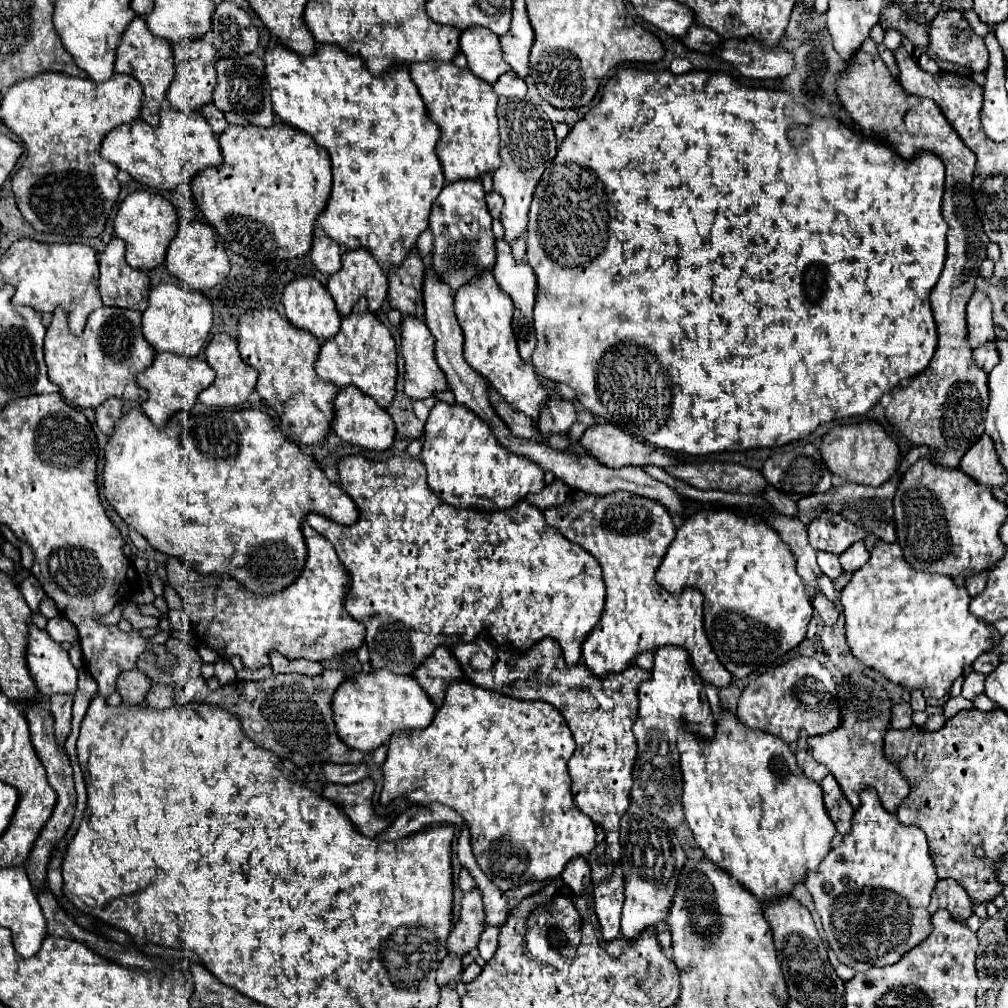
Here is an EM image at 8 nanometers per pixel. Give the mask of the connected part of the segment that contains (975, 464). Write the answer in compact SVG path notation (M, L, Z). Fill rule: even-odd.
M989 435L979 437L979 441L963 455L959 467L983 485L1003 487L1007 483L1007 471L999 465L999 457L995 457L995 447Z

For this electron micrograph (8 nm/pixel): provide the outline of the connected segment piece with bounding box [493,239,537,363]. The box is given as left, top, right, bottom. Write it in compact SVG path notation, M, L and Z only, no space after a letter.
M497 239L495 241L495 249L497 249L497 261L495 261L495 269L493 269L493 277L499 283L499 287L511 295L513 305L515 305L515 315L513 315L513 331L517 337L517 345L519 345L519 355L521 359L527 363L531 359L531 353L535 349L535 333L533 333L533 305L535 305L535 295L537 295L537 277L533 273L533 269L527 263L515 263L511 257L511 247L503 241Z

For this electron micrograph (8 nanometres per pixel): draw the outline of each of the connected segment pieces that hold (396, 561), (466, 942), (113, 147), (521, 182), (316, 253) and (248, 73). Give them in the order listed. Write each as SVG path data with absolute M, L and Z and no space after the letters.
M349 455L349 457L343 457L337 463L337 471L339 471L345 493L349 493L349 497L357 503L357 509L359 509L357 523L339 525L339 523L333 523L319 513L307 513L305 519L317 533L321 533L323 537L327 537L333 543L333 547L339 555L339 561L345 565L345 569L349 573L351 585L349 585L349 591L345 595L345 609L353 619L357 619L359 623L363 623L367 627L367 645L369 645L373 669L389 669L393 673L413 675L415 667L425 657L429 657L437 645L443 645L443 643L455 645L461 639L465 643L471 643L479 637L479 633L489 633L497 643L511 643L519 649L529 649L531 645L535 645L543 637L553 637L561 645L567 665L575 665L579 661L581 645L583 645L585 637L589 635L589 631L597 625L597 621L603 613L605 583L603 583L601 569L599 569L599 563L595 561L595 557L591 557L591 553L587 553L579 545L567 541L559 531L547 531L549 525L543 519L543 513L535 505L531 505L527 501L519 501L519 503L513 505L513 509L503 509L503 511L481 511L481 509L473 509L473 507L467 507L467 509L451 507L445 501L441 501L435 493L429 491L425 465L419 459L405 457L405 455L393 455L387 461L371 461L371 459L365 459L363 455Z
M473 887L471 891L463 893L459 921L455 923L453 931L447 937L447 949L455 955L465 955L479 943L479 935L485 929L485 913L481 891Z
M167 107L161 109L159 117L161 121L157 127L151 127L143 119L115 127L105 135L101 143L101 155L119 169L127 171L135 181L155 189L175 189L205 167L219 165L223 161L215 133L211 133L211 127L199 111L185 113Z
M499 99L497 117L501 129L501 167L493 173L493 187L505 199L501 223L505 227L505 241L513 243L527 231L529 203L547 163L557 153L557 139L551 119L539 105L533 105L529 101Z
M323 233L315 235L309 255L313 265L325 275L333 275L341 269L341 247Z
M255 53L243 55L237 59L219 59L215 63L217 69L217 85L213 91L213 103L225 113L229 123L237 125L259 125L271 127L273 125L273 109L271 109L271 93L265 77L265 63Z

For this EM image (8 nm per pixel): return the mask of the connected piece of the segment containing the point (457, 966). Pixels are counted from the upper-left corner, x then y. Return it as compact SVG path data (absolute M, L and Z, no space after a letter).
M451 953L439 963L439 969L437 969L437 983L439 987L443 985L449 985L453 979L459 977L461 973L461 959L459 957L451 957Z

